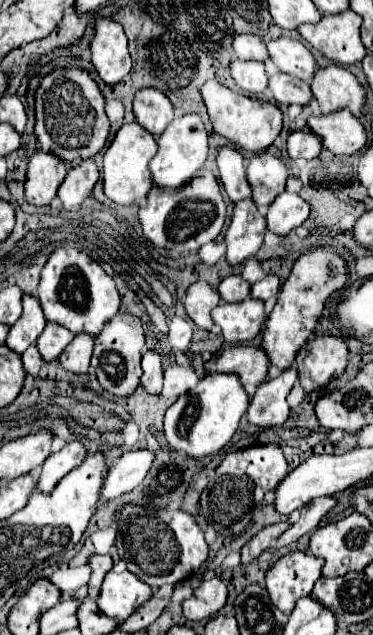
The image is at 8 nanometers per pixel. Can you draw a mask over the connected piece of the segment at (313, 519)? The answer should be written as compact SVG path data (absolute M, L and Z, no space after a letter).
M331 496L331 498L317 498L317 500L309 502L307 506L303 506L299 520L297 520L291 528L287 528L287 530L281 534L281 538L277 540L277 548L289 546L289 544L297 542L301 536L305 536L307 532L315 530L315 528L319 526L321 518L323 518L331 508L335 508L335 506L337 506L337 498L335 498L335 496Z

